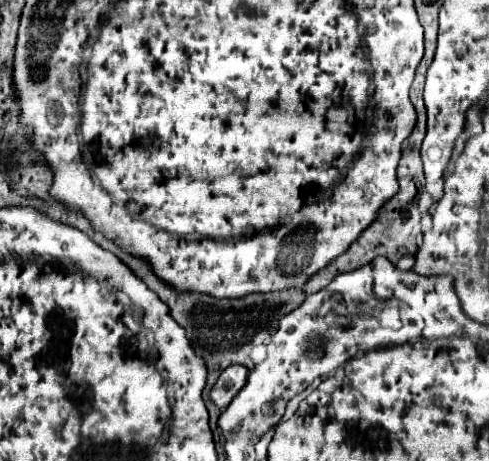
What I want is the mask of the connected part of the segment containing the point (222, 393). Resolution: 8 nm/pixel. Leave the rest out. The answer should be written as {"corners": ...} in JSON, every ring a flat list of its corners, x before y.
{"corners":[[231,365,231,367,227,367,219,375,217,383,211,389,211,401,219,409,225,409,233,401,233,397,241,391,241,387,245,383,247,383,247,367,243,367,243,365]]}

